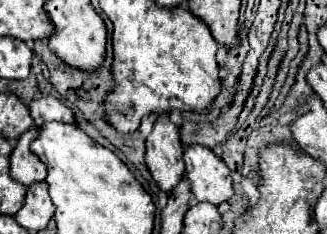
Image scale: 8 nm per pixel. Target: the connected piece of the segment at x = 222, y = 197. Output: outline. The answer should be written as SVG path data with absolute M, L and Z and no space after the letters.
M191 144L185 150L187 178L191 180L191 192L199 202L221 204L233 196L231 172L223 158L211 148Z

